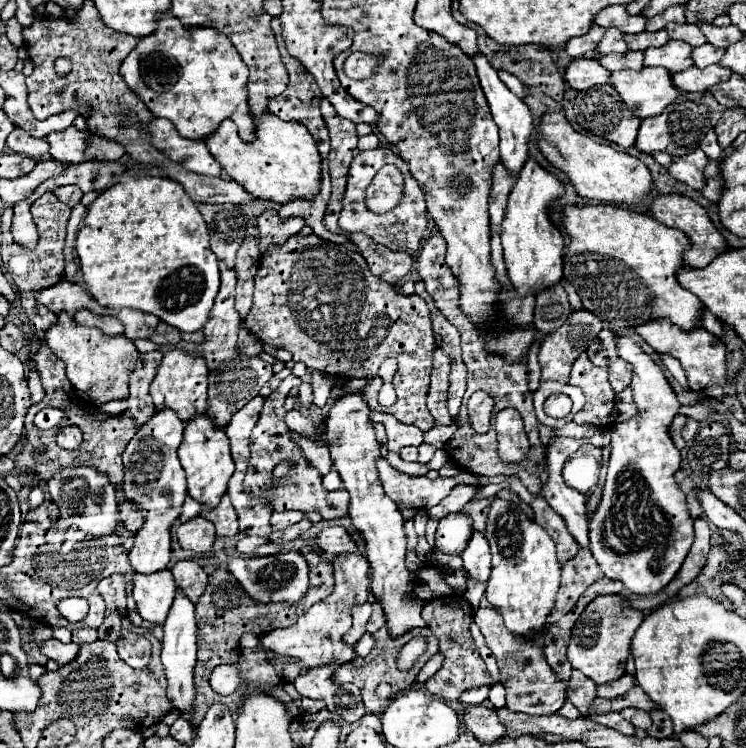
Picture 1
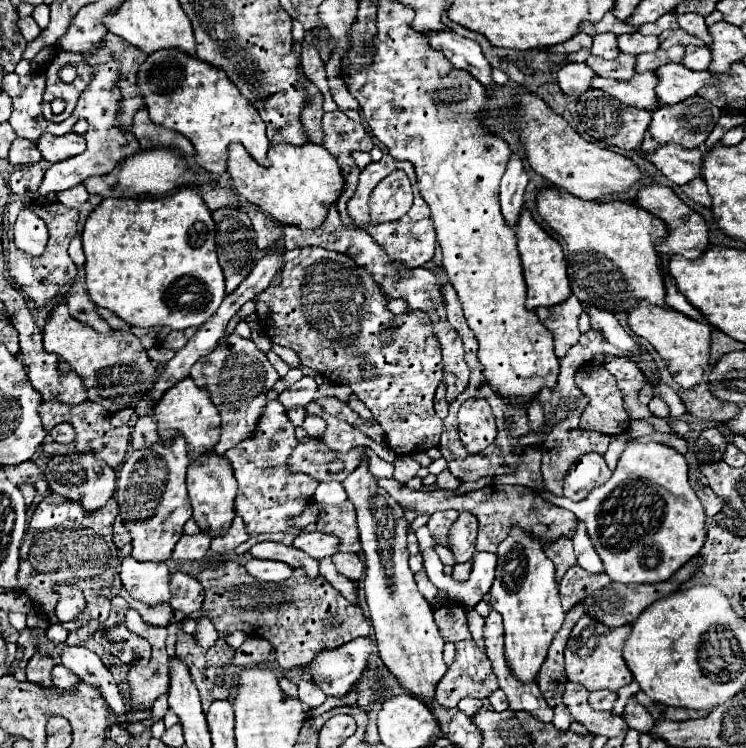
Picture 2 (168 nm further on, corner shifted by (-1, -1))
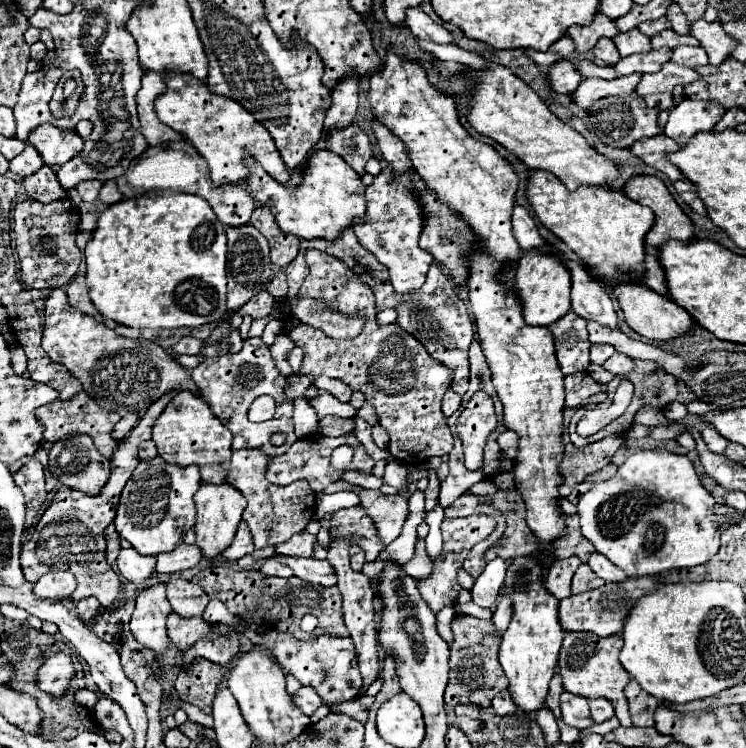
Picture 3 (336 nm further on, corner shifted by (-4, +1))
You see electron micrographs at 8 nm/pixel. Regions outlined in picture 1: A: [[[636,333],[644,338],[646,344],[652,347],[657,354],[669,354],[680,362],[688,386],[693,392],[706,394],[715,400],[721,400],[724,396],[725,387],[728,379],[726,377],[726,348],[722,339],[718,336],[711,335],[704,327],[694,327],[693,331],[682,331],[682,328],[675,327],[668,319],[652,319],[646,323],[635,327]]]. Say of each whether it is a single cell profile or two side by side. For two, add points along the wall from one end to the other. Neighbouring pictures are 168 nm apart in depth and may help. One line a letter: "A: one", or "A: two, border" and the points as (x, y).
A: one

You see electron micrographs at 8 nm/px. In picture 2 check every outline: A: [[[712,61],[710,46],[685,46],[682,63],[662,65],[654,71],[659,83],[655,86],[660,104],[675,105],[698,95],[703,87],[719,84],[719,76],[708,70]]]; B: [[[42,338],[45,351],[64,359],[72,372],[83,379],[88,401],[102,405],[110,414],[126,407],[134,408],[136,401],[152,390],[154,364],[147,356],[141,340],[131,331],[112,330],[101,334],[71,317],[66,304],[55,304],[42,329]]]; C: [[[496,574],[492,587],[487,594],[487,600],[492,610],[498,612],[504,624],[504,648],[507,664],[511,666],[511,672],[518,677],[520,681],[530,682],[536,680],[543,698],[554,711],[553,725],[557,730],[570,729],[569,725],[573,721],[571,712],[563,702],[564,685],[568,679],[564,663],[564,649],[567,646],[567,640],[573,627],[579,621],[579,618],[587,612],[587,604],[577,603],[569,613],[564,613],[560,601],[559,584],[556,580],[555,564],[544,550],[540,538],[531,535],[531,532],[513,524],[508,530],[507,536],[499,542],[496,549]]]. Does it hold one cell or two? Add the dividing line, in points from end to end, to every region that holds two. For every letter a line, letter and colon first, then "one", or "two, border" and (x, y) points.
A: two, border (682, 64), (692, 70), (707, 70)
B: one
C: two, border (566, 613), (561, 626), (546, 650), (544, 661), (540, 665), (535, 677), (536, 679)

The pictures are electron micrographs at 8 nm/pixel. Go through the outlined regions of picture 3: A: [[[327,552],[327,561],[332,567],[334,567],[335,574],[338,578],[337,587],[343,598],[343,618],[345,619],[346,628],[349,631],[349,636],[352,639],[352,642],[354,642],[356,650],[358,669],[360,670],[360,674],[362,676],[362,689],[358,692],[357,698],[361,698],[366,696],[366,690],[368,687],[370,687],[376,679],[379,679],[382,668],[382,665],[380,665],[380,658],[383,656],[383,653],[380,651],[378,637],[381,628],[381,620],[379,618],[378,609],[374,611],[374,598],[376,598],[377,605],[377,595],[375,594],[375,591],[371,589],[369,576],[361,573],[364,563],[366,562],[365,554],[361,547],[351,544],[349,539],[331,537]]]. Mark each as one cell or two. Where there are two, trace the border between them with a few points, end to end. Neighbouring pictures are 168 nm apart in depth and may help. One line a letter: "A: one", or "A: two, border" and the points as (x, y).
A: two, border (351, 544), (348, 547), (350, 566), (360, 572)

